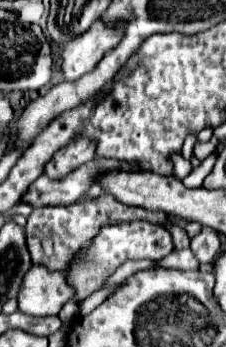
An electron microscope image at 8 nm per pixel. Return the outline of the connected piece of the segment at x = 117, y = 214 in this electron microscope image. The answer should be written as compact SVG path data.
M103 194L99 198L83 196L83 198L79 198L79 200L75 200L73 204L67 204L67 206L35 208L31 212L31 216L27 218L27 228L25 228L27 248L29 248L33 264L39 262L39 266L47 266L47 270L59 270L59 272L67 274L69 268L81 256L81 252L87 250L87 246L91 246L91 240L97 236L97 232L105 224L119 224L119 222L133 222L133 220L147 220L151 224L167 226L167 230L169 230L169 234L171 234L171 238L175 242L175 250L189 248L187 232L181 226L175 226L167 218L167 214L115 202L115 198L111 198L111 194Z

